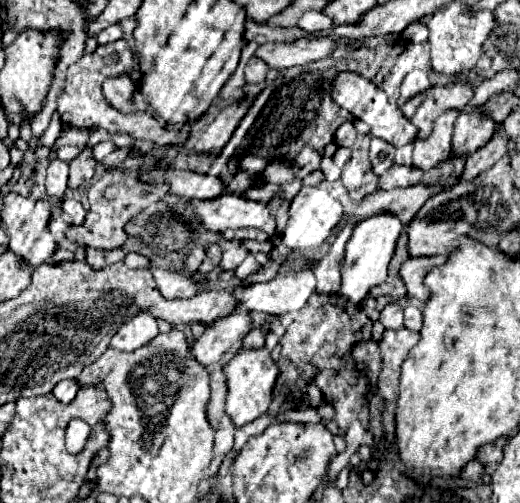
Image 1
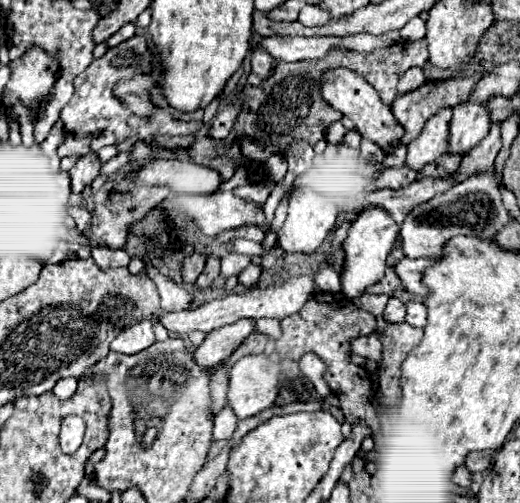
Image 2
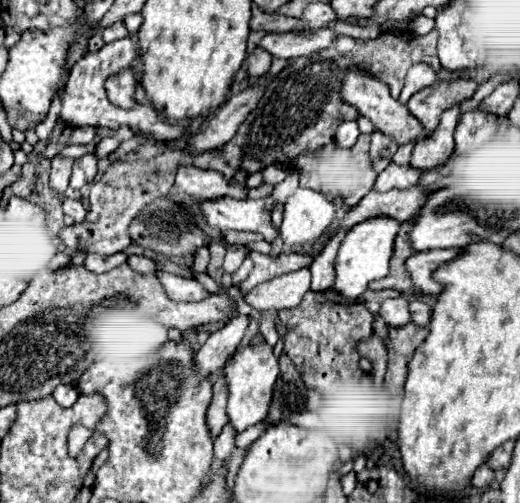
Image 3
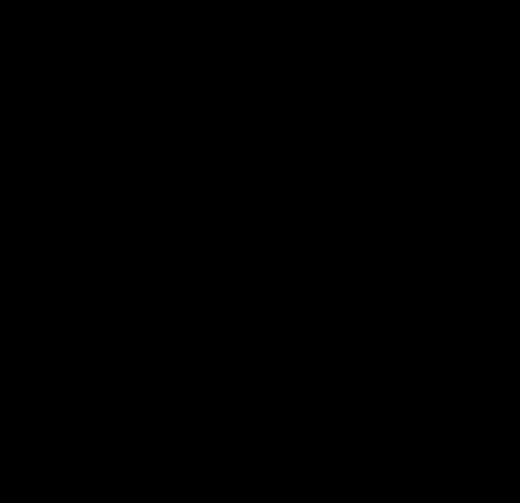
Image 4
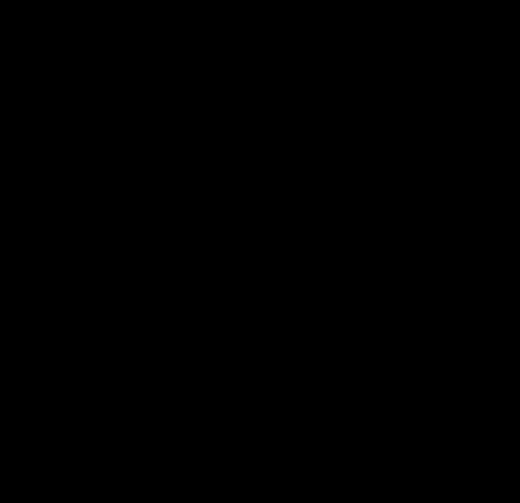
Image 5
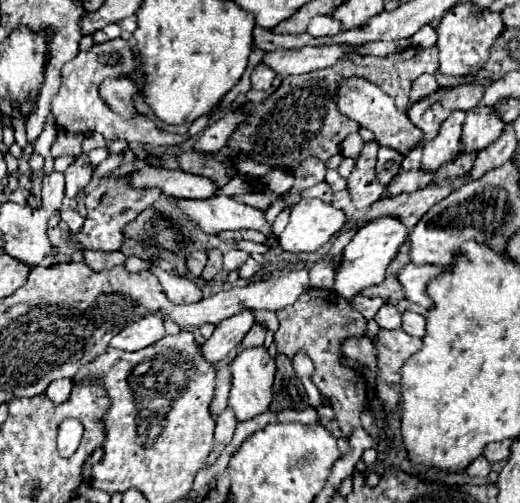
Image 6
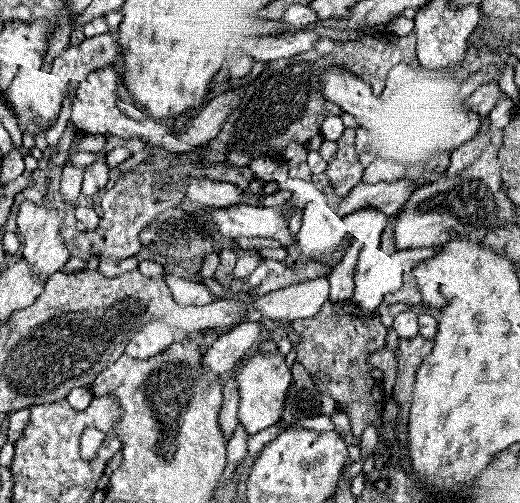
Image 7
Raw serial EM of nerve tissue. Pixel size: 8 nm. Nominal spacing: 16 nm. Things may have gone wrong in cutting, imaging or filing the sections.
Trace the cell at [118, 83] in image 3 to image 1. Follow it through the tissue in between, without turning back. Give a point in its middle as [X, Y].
[118, 92]

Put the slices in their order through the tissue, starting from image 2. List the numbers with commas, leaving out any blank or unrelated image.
2, 6, 1, 7, 3

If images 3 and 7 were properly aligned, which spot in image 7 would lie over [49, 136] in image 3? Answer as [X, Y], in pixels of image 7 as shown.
[60, 142]

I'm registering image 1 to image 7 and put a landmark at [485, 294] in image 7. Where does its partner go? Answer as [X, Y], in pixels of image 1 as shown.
[499, 301]

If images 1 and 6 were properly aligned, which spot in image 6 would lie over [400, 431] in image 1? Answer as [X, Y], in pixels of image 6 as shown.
[405, 433]

